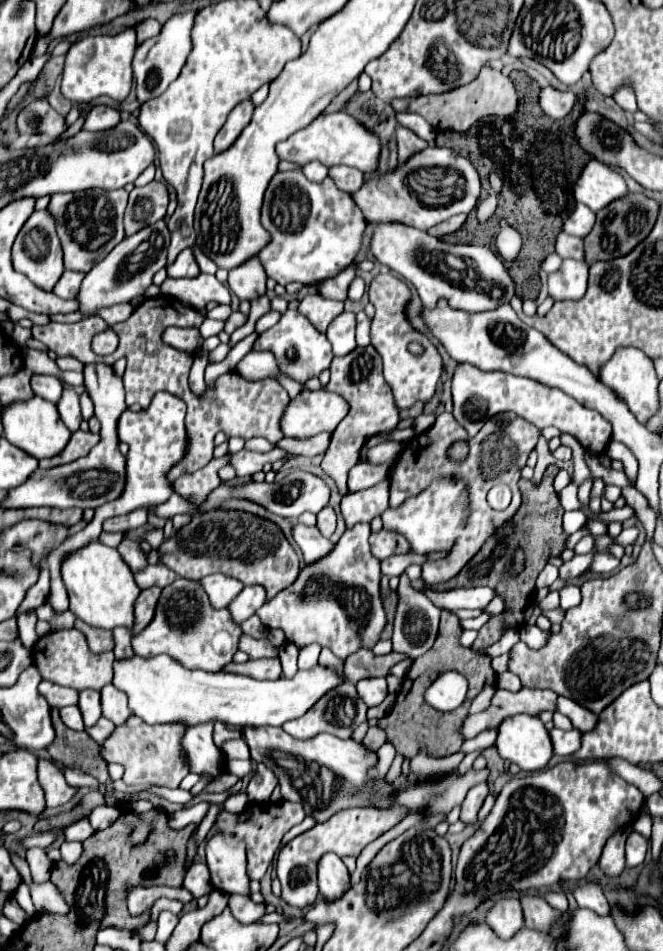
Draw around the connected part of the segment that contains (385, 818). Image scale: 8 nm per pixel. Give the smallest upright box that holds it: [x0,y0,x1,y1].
[277,806,405,908]

